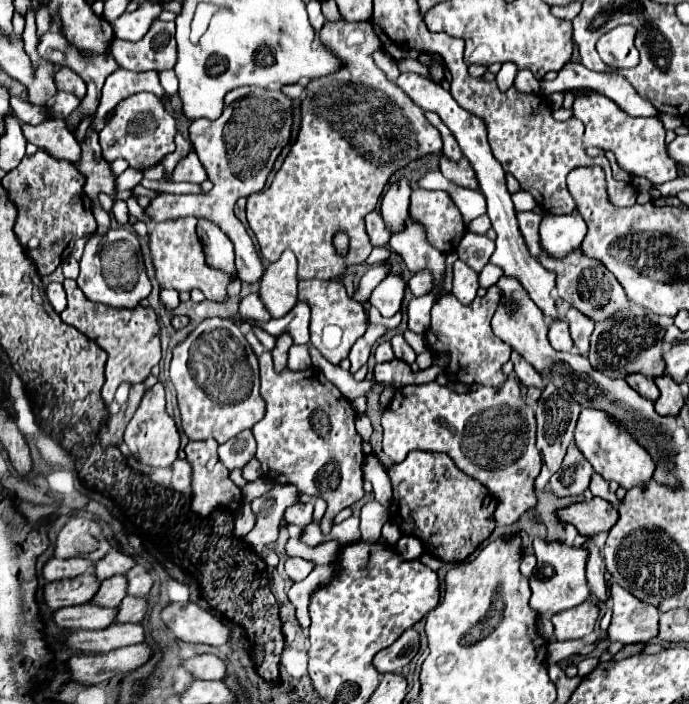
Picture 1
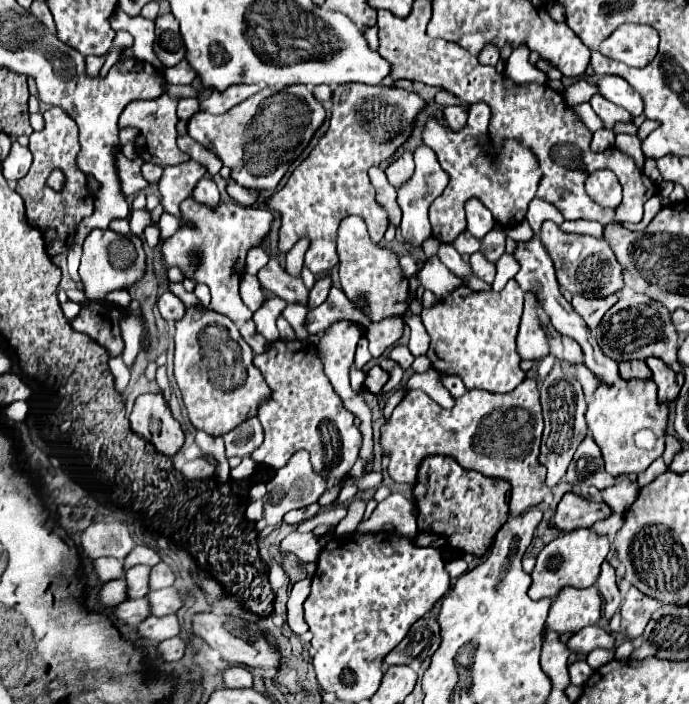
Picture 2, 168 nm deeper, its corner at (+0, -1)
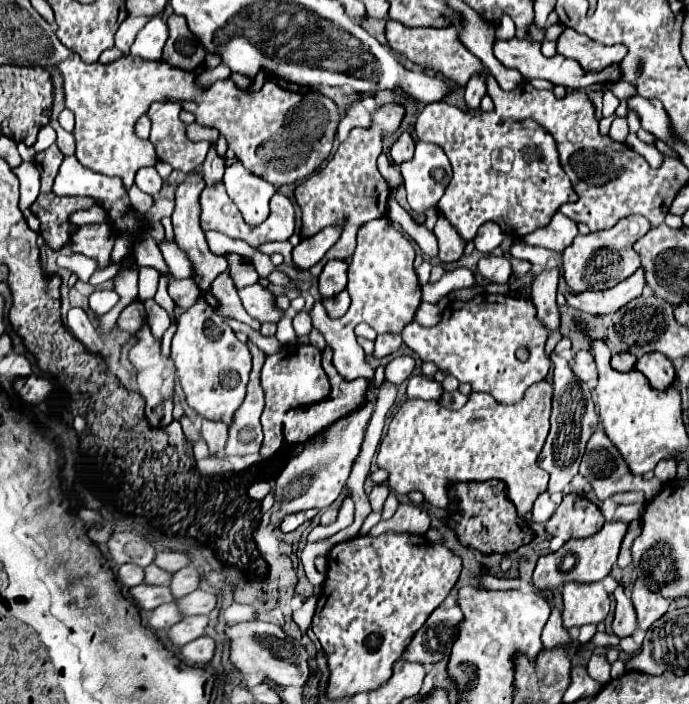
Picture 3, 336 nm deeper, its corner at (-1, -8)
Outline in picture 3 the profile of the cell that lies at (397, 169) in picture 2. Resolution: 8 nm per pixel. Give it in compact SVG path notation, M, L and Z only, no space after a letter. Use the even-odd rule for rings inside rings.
M404 130L404 132L398 136L398 140L394 142L394 146L392 146L392 150L390 150L390 158L394 160L396 166L400 166L400 164L406 162L406 160L412 160L414 144L416 144L416 140L414 140L414 136L412 136L408 130Z

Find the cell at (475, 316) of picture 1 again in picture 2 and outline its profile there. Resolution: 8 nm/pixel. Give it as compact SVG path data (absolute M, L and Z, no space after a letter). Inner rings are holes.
M513 279L507 281L507 285L501 291L489 291L489 293L479 293L469 287L457 287L445 299L437 301L431 309L421 311L423 325L431 337L429 349L433 349L437 355L429 357L431 365L445 375L461 377L467 389L487 389L493 393L513 391L525 377L525 373L519 369L521 359L515 351L515 337L519 331L521 313L523 313L523 291Z

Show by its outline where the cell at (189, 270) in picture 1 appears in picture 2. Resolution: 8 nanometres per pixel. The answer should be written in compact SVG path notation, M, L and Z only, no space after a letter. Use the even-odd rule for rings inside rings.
M185 199L179 209L181 209L181 217L179 217L181 227L171 237L163 239L163 259L167 263L167 269L179 267L183 277L191 277L195 283L205 283L211 289L211 309L227 315L231 321L235 321L235 325L249 321L253 313L245 307L245 303L239 297L239 281L245 271L247 249L253 245L261 245L261 241L269 231L269 223L273 221L273 213L269 209L241 207L237 203L219 203L217 209L207 209L205 205L193 199Z

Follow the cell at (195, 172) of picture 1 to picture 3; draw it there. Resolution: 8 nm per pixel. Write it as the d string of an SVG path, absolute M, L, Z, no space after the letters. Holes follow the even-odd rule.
M198 122L190 124L188 126L188 138L190 140L206 140L206 142L212 142L212 140L218 140L220 132L216 128L208 128L208 126L202 126Z

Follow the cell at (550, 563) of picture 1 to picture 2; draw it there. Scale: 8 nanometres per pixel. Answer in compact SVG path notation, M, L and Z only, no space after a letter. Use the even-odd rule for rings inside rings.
M577 529L577 531L565 533L563 537L545 545L537 555L537 565L531 573L533 583L529 587L529 597L553 599L559 595L563 587L575 587L575 589L591 587L599 575L599 567L607 557L607 553L609 553L609 539L595 535L591 529Z

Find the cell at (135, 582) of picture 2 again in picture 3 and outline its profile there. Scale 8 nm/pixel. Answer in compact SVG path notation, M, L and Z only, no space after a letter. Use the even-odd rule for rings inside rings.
M150 564L150 566L146 566L146 578L144 578L144 582L146 584L154 584L154 586L168 586L170 584L170 572L166 572L166 570L162 570L162 568L158 568L156 564Z

